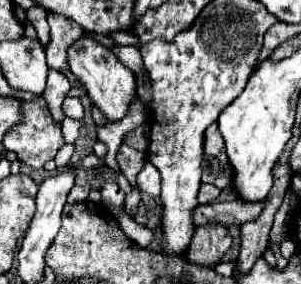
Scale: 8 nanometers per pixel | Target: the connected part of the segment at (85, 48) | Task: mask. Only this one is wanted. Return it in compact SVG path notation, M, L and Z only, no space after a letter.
M82 34L80 40L76 40L68 48L68 66L70 72L84 84L90 100L104 112L108 114L110 122L116 122L126 116L132 98L136 96L136 80L132 70L128 70L108 48L98 44L92 36Z

